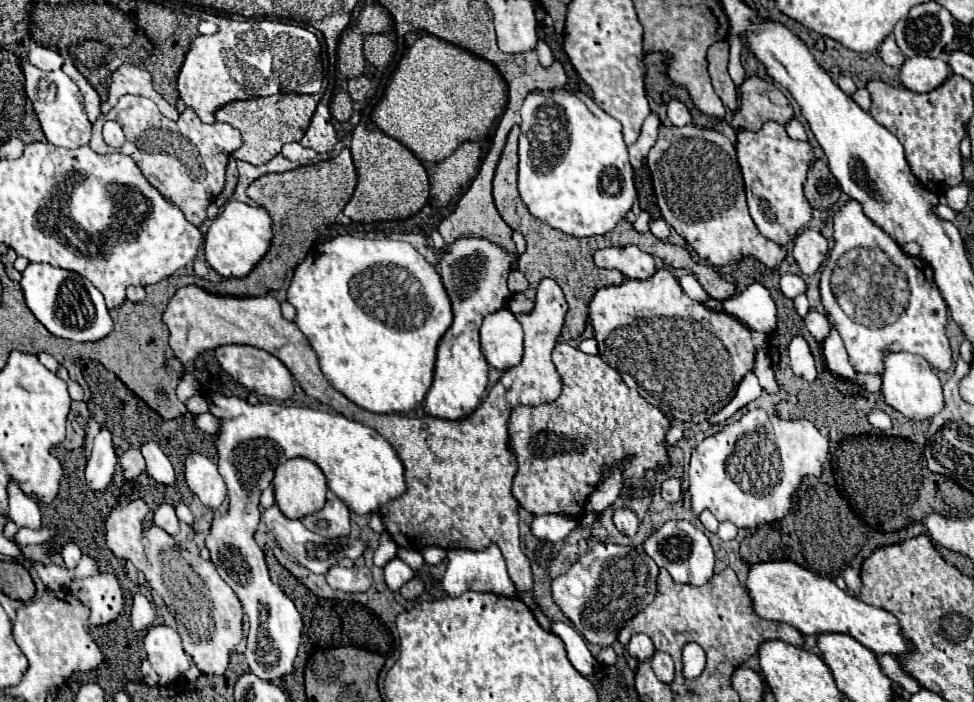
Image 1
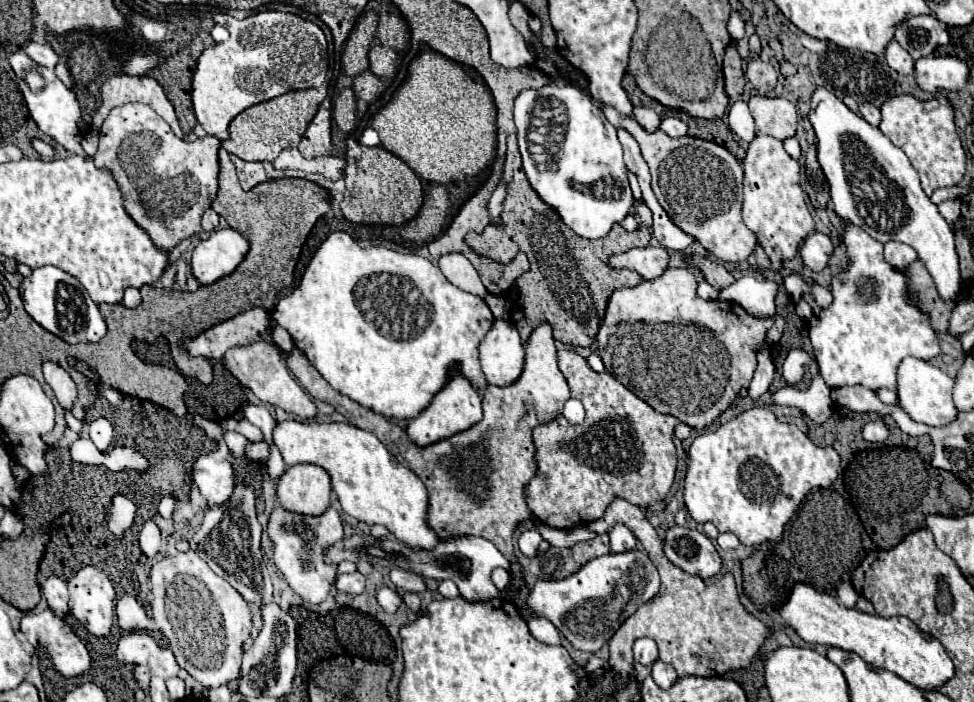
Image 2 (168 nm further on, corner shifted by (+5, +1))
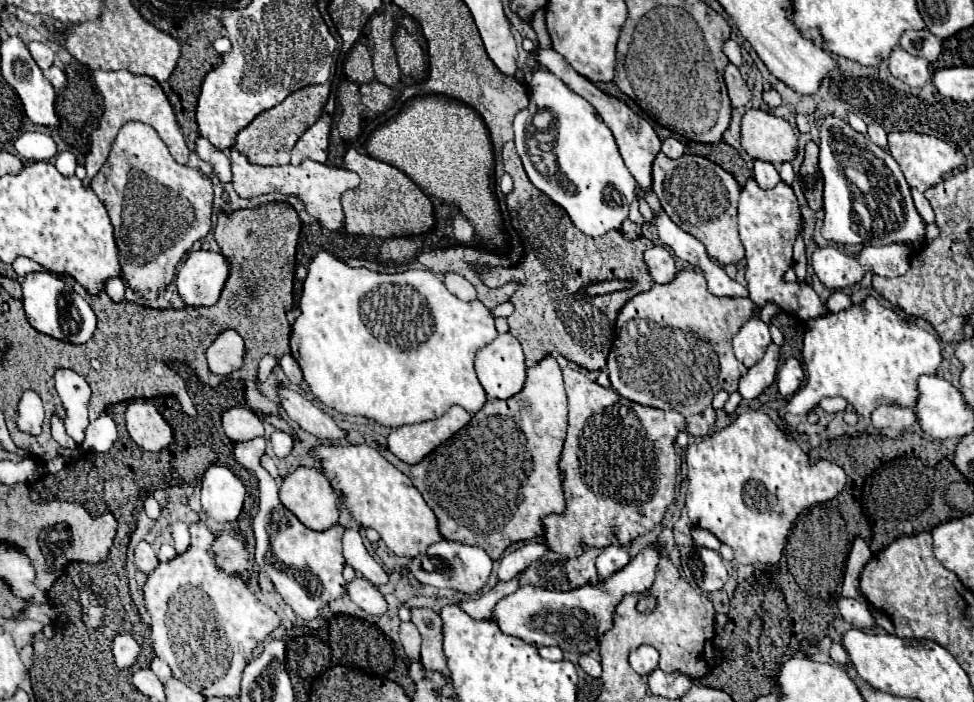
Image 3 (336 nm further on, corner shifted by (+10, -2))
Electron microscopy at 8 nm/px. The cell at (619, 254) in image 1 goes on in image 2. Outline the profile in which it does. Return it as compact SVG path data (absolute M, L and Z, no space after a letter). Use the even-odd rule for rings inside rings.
M653 246L633 248L629 252L611 256L609 258L609 266L635 270L645 280L655 280L655 278L659 278L667 270L669 254L667 254L667 250L663 246L659 246L659 248L653 248Z

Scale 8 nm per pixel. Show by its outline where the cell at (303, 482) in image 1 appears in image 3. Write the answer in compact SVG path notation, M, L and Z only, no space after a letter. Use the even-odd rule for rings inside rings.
M298 467L290 471L280 487L280 501L286 509L290 509L306 527L314 531L324 531L338 523L338 509L336 509L336 491L332 489L330 481L314 467Z

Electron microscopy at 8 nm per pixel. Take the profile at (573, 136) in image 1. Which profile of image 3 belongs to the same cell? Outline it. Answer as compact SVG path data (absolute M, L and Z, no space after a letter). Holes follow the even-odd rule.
M540 69L532 75L529 93L531 100L528 109L520 111L514 117L514 143L532 185L546 193L556 205L560 205L568 213L570 221L588 237L602 237L610 229L620 229L622 221L628 217L628 203L632 203L636 197L636 181L624 165L616 139L608 125L596 115L596 109L586 99L570 91L560 79L556 79L556 75L546 69ZM540 109L548 109L554 113L554 121L546 129L538 129L532 123L534 113Z

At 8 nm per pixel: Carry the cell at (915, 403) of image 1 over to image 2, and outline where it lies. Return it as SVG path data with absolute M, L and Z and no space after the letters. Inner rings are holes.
M905 358L899 366L897 376L897 394L899 394L899 406L915 420L923 422L927 426L945 426L951 424L957 418L957 408L951 398L951 388L954 386L954 378L947 376L937 366L917 360L917 358Z

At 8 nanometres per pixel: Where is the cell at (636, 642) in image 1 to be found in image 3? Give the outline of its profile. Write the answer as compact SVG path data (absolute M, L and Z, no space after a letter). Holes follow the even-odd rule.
M640 645L630 653L630 665L640 675L650 675L658 667L658 651L650 645Z

